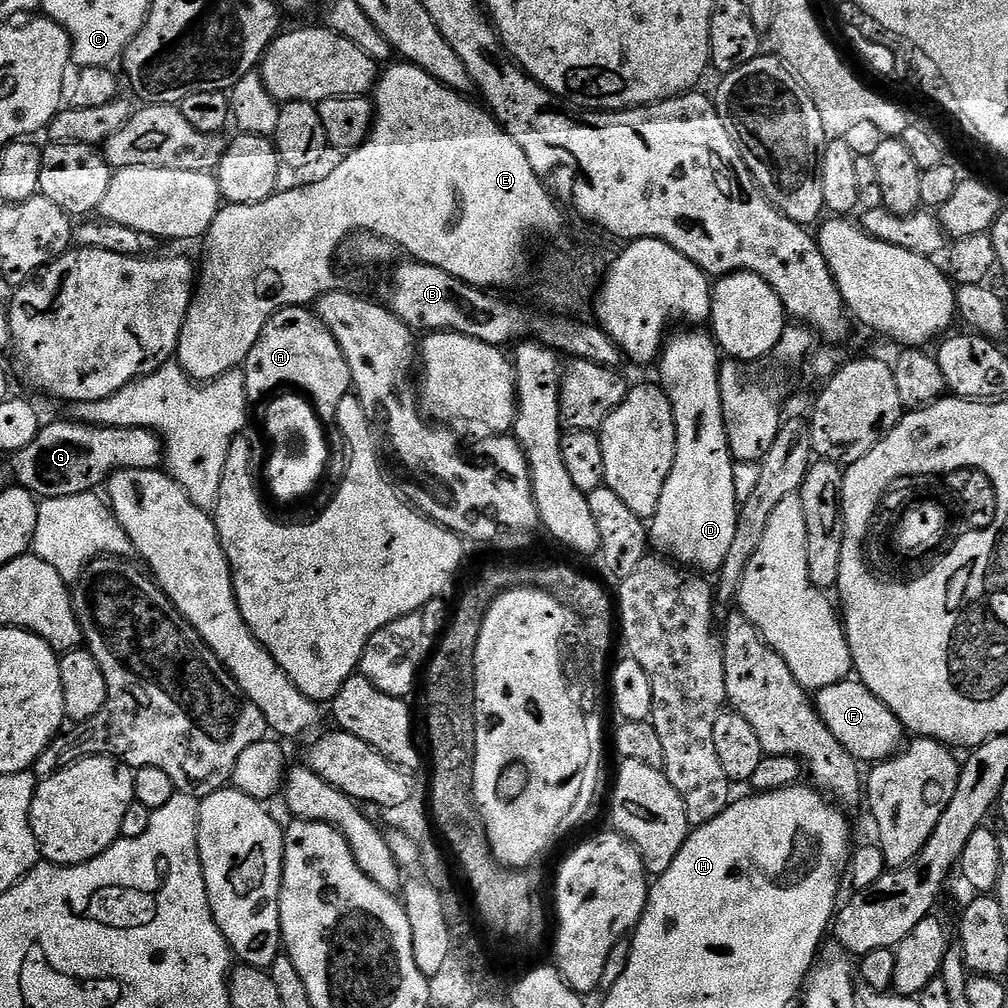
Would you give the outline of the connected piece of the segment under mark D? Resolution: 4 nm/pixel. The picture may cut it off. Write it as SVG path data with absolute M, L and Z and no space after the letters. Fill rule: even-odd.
M673 331L665 339L658 357L658 383L671 402L674 414L676 457L670 478L666 478L666 486L662 486L658 510L650 521L650 544L661 557L689 570L716 574L722 562L726 562L726 554L730 554L738 519L734 486L736 464L726 434L720 393L722 356L707 331L684 331L688 332Z

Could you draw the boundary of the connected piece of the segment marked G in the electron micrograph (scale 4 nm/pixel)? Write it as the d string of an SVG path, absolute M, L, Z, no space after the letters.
M75 419L56 420L53 424L45 423L38 438L26 446L26 450L11 453L11 475L21 488L28 489L33 496L49 500L66 498L70 494L82 494L99 489L114 472L126 470L157 470L164 464L164 441L159 434L149 428L109 428L97 426L91 422L77 422Z

